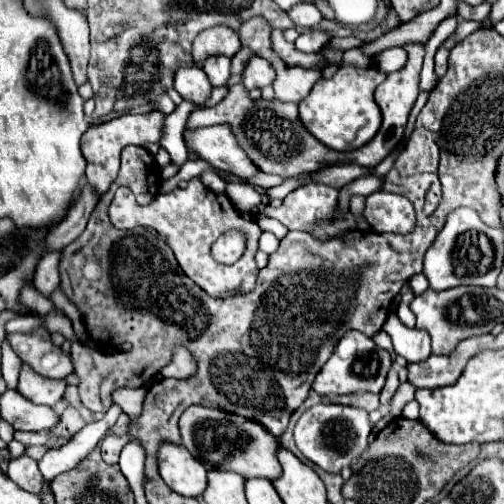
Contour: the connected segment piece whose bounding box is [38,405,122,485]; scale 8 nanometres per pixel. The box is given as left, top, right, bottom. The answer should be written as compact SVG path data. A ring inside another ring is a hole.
M112 405L106 411L104 419L86 425L82 431L78 431L74 435L74 439L68 445L64 445L60 449L54 449L54 451L48 451L44 455L44 457L48 457L48 461L42 459L38 463L40 467L46 467L46 473L44 473L46 485L52 481L52 477L56 477L56 475L72 469L76 463L80 463L96 447L96 443L100 439L104 439L106 431L116 423L116 419L118 419L120 413L122 413L122 409L118 409L118 405Z

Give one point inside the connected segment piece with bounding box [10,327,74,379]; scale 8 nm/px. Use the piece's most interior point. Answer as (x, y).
(36, 348)

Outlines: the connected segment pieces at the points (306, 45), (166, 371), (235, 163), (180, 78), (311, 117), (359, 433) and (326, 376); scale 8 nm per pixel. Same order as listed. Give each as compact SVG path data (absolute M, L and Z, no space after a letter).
M310 29L306 33L302 33L294 45L296 49L304 51L304 53L320 53L328 43L330 43L332 35L328 31L320 31L320 29Z
M172 359L172 363L166 365L160 373L162 373L162 377L190 379L196 373L196 361L194 359Z
M228 125L184 129L186 147L214 169L228 171L238 177L250 177L258 173L252 161L236 143L236 137Z
M194 63L178 67L178 71L174 71L174 81L176 91L182 95L182 99L198 105L202 105L208 99L212 89L212 85L206 79L206 73Z
M340 65L338 71L326 79L320 77L310 95L300 103L300 119L306 129L322 141L326 147L336 151L352 151L366 145L376 131L380 129L382 117L380 107L374 101L374 89L386 79L384 71L374 67L354 67L354 65Z
M320 403L310 407L306 413L302 413L302 417L294 427L294 441L296 447L302 451L302 455L312 463L316 463L320 469L328 473L340 473L342 467L350 465L366 451L370 431L372 425L364 409Z
M348 331L338 345L334 347L332 357L324 363L320 373L314 379L312 389L318 395L344 395L354 391L372 391L380 393L386 381L386 373L390 371L390 355L382 351L372 339L368 339L360 331Z

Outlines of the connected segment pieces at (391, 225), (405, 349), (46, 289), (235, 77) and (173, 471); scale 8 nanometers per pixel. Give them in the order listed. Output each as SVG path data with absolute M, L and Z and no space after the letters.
M386 191L366 197L362 217L378 233L410 233L416 225L412 203L406 197Z
M394 313L384 323L384 331L392 337L394 351L402 355L408 363L418 363L418 361L424 361L428 355L432 355L430 335L422 329L416 329L416 327L410 329L402 325Z
M62 251L46 253L44 259L40 261L38 269L36 269L34 287L36 287L42 295L46 295L46 297L60 285L60 277L58 277L58 259L60 259L60 255L62 255Z
M242 47L242 49L232 57L232 75L230 75L228 83L226 83L228 87L232 87L232 85L236 85L236 83L242 81L242 71L244 71L246 61L248 61L250 55L252 55L252 51L250 51L248 47Z
M160 443L158 473L180 495L196 497L206 489L206 469L182 445Z

